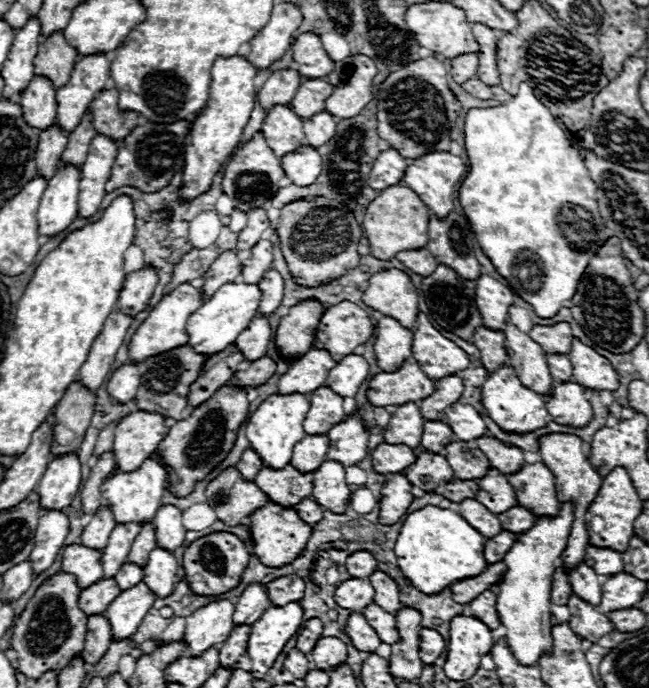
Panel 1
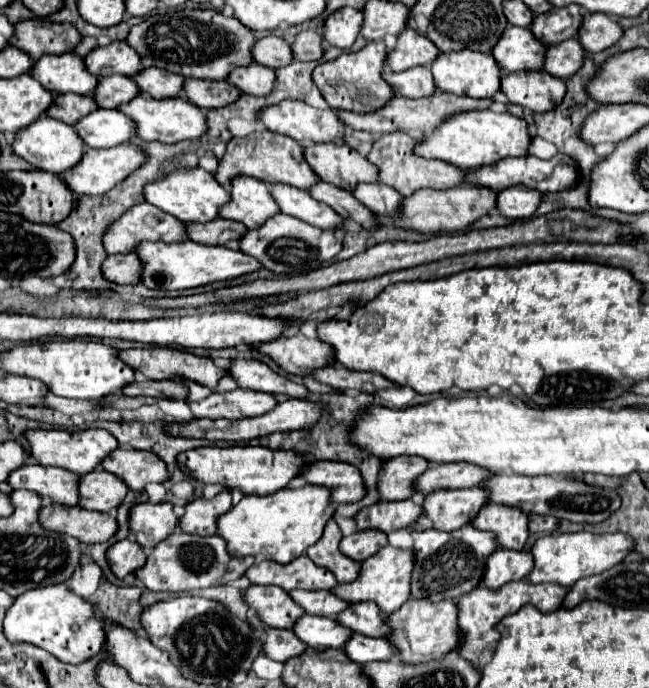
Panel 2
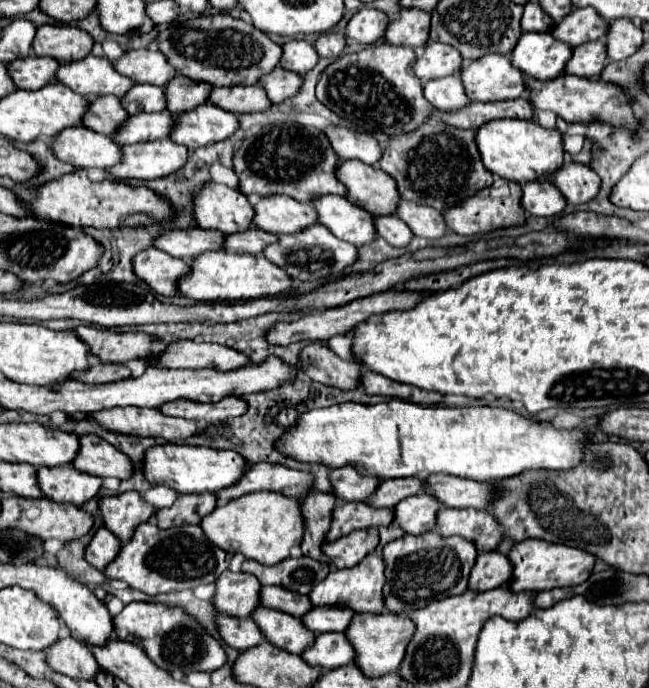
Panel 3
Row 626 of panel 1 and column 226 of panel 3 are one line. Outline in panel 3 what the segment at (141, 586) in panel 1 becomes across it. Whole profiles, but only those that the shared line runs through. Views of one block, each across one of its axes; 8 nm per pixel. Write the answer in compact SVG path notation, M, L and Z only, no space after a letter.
M204 102L186 114L176 114L174 120L174 130L170 130L168 138L188 150L226 140L238 130L238 116L210 102Z

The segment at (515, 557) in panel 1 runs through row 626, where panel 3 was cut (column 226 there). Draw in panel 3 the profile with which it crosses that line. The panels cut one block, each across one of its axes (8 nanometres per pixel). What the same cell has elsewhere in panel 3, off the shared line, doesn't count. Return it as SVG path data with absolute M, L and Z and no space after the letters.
M252 492L232 500L226 506L216 506L212 514L202 518L202 530L210 542L226 552L242 552L246 558L262 564L278 564L290 558L292 546L298 546L304 536L302 502L280 492Z

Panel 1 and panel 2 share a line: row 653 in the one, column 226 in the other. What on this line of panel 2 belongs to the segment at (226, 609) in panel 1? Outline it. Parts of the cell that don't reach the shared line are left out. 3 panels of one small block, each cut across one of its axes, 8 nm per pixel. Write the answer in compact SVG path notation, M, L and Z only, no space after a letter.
M190 168L190 170L174 170L172 174L148 184L144 188L146 202L152 206L176 216L182 222L212 222L218 218L218 210L230 202L230 192L224 190L218 180L208 174L204 168Z

